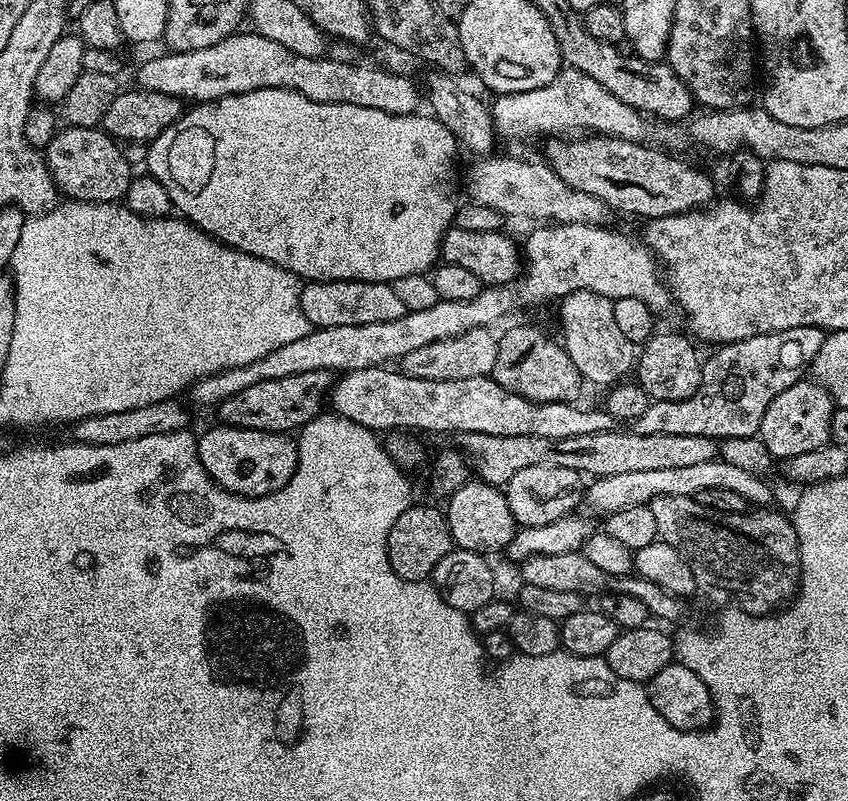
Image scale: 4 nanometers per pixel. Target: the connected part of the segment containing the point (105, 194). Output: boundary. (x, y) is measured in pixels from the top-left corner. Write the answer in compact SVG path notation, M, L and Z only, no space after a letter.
M64 126L43 149L44 160L57 189L65 192L68 200L89 200L92 204L110 204L125 199L134 171L119 143L99 127L76 128Z

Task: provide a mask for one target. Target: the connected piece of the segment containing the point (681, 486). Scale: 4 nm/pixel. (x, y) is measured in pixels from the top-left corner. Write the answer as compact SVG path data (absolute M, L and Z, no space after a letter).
M717 458L695 466L682 466L681 468L667 470L634 470L630 474L614 474L613 476L593 479L585 487L582 508L589 517L607 518L618 510L627 510L629 506L651 505L652 500L659 496L691 496L694 498L698 494L698 490L731 490L737 494L742 494L742 498L746 498L749 505L768 506L771 505L768 503L772 500L772 488L767 484L768 482L763 476L755 476L749 474L746 470L742 470L742 466L730 466L730 462Z

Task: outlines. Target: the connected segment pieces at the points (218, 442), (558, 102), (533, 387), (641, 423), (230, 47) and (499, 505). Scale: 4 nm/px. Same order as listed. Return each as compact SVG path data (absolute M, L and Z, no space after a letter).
M217 423L216 428L208 428L204 433L199 433L196 449L198 458L210 474L215 484L225 488L227 492L235 492L238 496L265 496L275 489L286 486L296 469L297 441L291 435L282 432L267 432L266 430L250 430L229 424Z
M567 66L561 67L554 82L538 86L538 90L506 92L493 100L496 101L491 101L490 107L496 135L500 138L505 136L508 140L532 140L535 136L560 138L565 134L599 134L642 144L655 141L652 139L657 136L661 145L672 146L668 144L674 143L680 136L679 123L657 123L655 119L626 106L626 102L618 102L618 98L614 98L610 90L598 86L594 78Z
M516 324L499 333L496 341L498 358L494 358L490 373L492 379L498 382L498 386L510 390L510 394L518 394L530 402L566 404L575 401L582 385L580 371L563 343L553 336L547 336L536 324Z
M794 326L794 330L759 332L757 336L721 344L713 351L716 353L709 360L707 357L703 361L700 370L700 385L698 390L694 390L694 394L690 394L690 398L652 400L642 415L630 422L631 431L638 434L702 434L718 442L726 438L755 436L762 426L762 414L766 414L766 406L770 406L770 402L774 402L774 398L778 398L782 390L790 390L790 386L805 379L818 350L822 350L825 335L823 328Z
M255 30L237 31L214 46L189 52L165 51L165 56L152 56L136 72L136 84L158 94L177 96L181 102L207 102L220 100L223 96L237 96L254 90L286 90L297 92L314 102L323 104L349 104L350 106L370 106L370 110L382 110L391 116L410 116L417 111L416 84L399 76L396 72L387 72L384 68L375 68L372 64L351 64L348 60L328 60L324 56L306 58L303 54L294 54L294 50L266 38Z
M479 478L469 479L447 498L446 505L448 505L446 515L453 545L462 550L481 554L503 553L517 534L518 525L514 514L510 514L510 502L497 485L487 484Z

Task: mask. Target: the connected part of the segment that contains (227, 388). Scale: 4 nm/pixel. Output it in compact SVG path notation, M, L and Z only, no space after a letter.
M545 223L536 226L532 233L522 240L522 275L515 281L514 287L488 286L470 302L450 302L440 300L426 310L405 312L402 318L394 318L394 322L374 322L366 326L330 326L329 328L312 328L306 338L298 338L298 342L290 342L286 346L278 346L278 350L270 350L266 358L252 362L241 368L222 370L218 374L210 374L196 381L190 389L192 400L196 404L215 406L226 398L238 394L238 390L246 390L246 386L254 386L256 382L273 380L274 378L290 378L290 374L304 374L306 370L326 370L333 374L343 374L354 370L366 370L373 366L384 366L389 362L399 361L401 356L410 354L410 350L422 350L422 346L430 346L432 342L454 338L471 328L488 328L496 324L512 308L512 296L520 304L542 304L546 300L559 301L574 290L590 290L594 294L602 294L611 300L618 298L642 298L646 306L657 314L663 314L668 307L673 307L672 293L662 275L661 265L653 256L643 239L627 236L616 228L608 228L604 224L553 224Z

